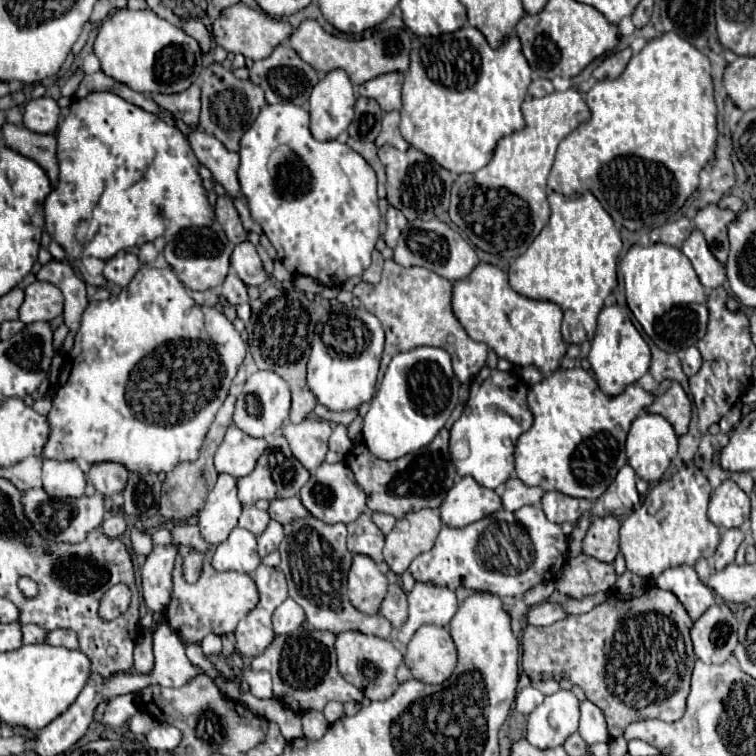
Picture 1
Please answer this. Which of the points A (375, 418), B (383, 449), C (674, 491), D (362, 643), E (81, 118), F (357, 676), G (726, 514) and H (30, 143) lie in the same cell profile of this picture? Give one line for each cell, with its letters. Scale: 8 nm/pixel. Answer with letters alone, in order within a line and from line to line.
A B
C
D F
E
G
H

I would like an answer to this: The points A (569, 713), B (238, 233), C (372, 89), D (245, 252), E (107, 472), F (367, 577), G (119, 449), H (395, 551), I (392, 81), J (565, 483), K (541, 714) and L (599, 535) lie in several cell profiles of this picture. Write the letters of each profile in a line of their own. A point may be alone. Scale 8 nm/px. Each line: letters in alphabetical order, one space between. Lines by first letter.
A K
B
C I
D
E
F
G
H
J
L

